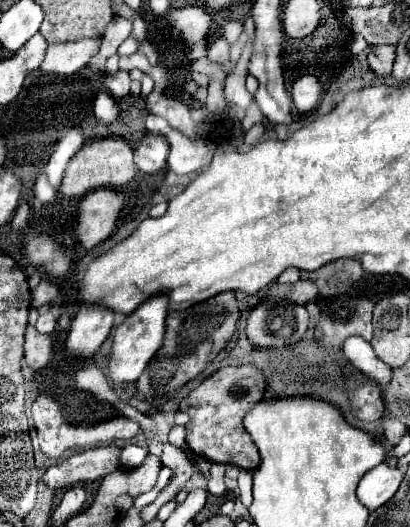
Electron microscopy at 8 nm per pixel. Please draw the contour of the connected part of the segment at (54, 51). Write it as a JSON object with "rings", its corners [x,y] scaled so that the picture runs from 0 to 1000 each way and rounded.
{"rings":[[[210,74],[190,82],[146,82],[146,85],[117,85],[112,112],[102,116],[107,139],[137,139],[137,142],[176,142],[190,139],[224,104],[244,93],[249,74]]]}

